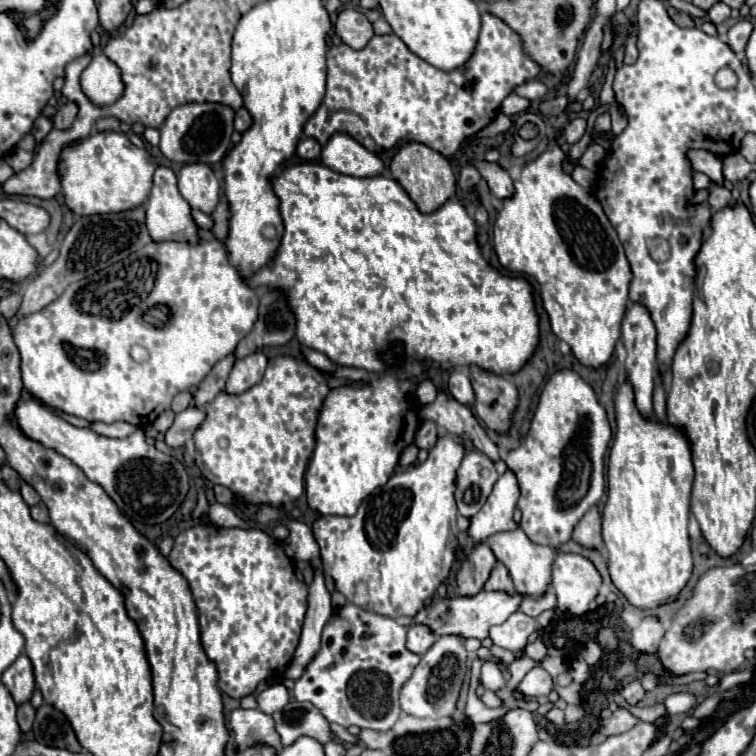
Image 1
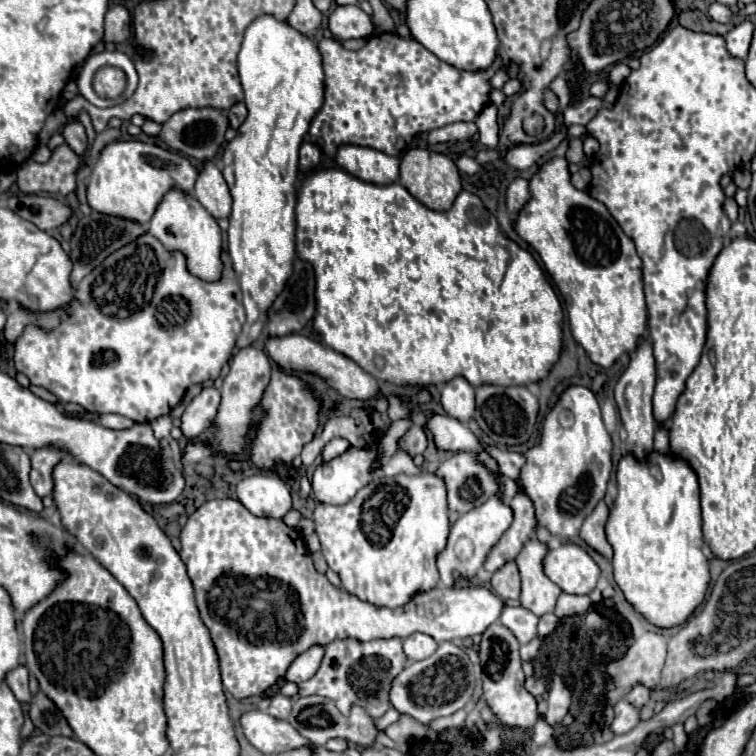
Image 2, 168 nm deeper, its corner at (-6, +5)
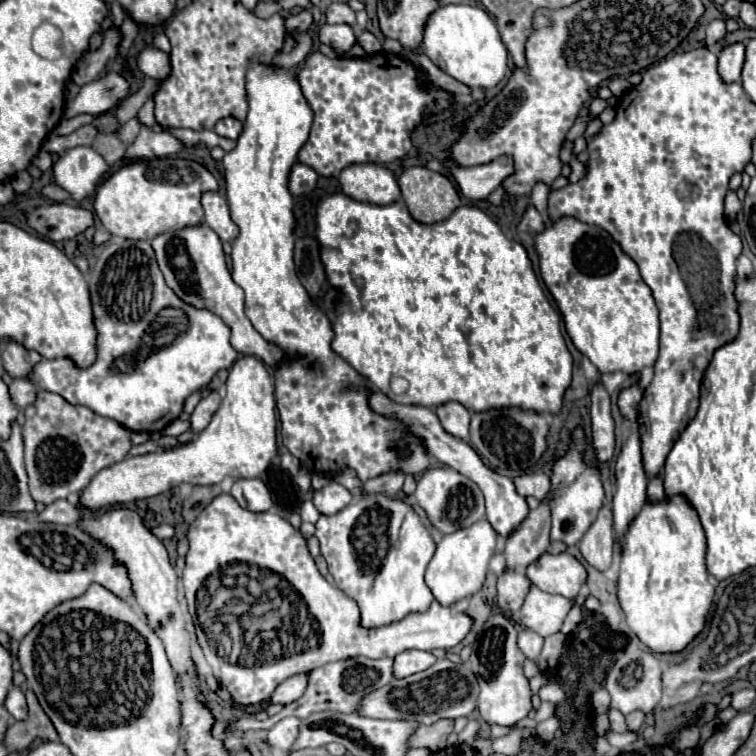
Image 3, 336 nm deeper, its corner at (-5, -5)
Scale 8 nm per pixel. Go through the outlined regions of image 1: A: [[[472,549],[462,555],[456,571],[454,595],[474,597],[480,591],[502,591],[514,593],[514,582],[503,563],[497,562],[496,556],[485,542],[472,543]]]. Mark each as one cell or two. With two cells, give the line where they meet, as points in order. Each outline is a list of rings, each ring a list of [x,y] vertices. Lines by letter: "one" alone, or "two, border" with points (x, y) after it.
A: two, border (496, 561), (482, 587), (483, 589)

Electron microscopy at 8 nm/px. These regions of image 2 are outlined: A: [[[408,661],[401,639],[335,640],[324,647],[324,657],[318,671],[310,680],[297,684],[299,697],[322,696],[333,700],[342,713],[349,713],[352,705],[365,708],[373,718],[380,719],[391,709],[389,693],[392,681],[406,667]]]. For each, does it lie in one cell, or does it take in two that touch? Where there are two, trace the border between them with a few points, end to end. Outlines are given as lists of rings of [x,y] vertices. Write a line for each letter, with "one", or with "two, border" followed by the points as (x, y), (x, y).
A: one

